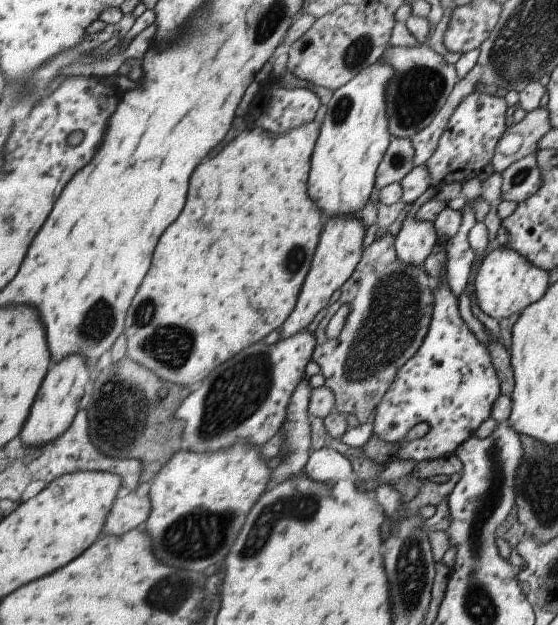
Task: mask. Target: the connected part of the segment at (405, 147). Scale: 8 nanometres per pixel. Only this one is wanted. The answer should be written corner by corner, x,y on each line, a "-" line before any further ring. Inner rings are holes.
392,137
376,172
376,191
391,183
401,182
412,169
414,169
414,145
411,138

